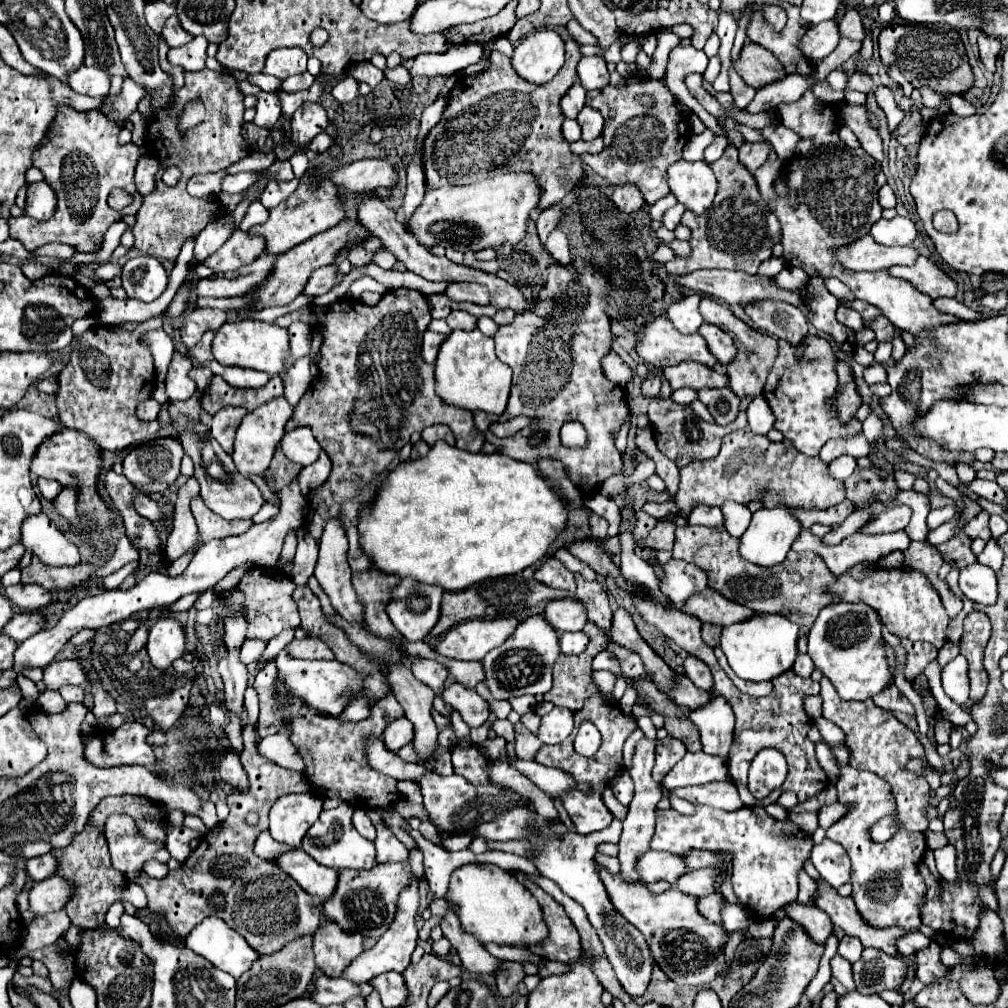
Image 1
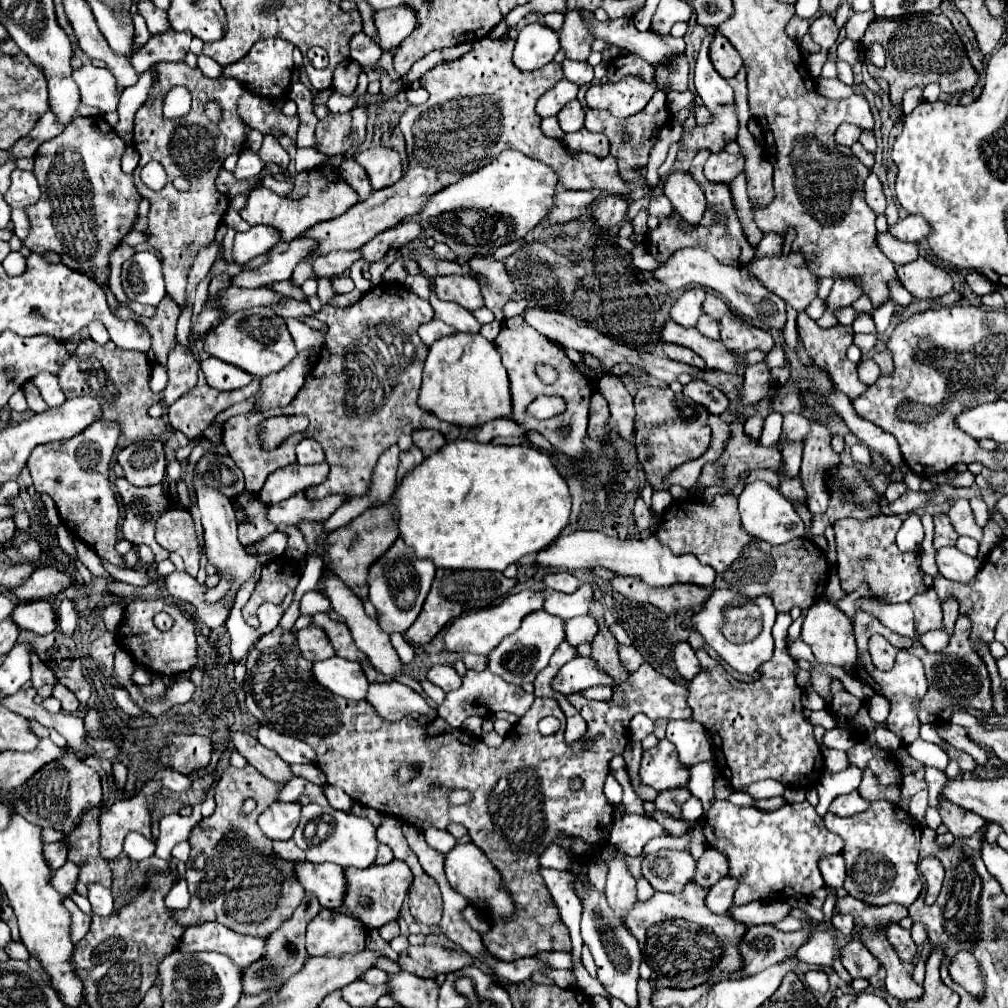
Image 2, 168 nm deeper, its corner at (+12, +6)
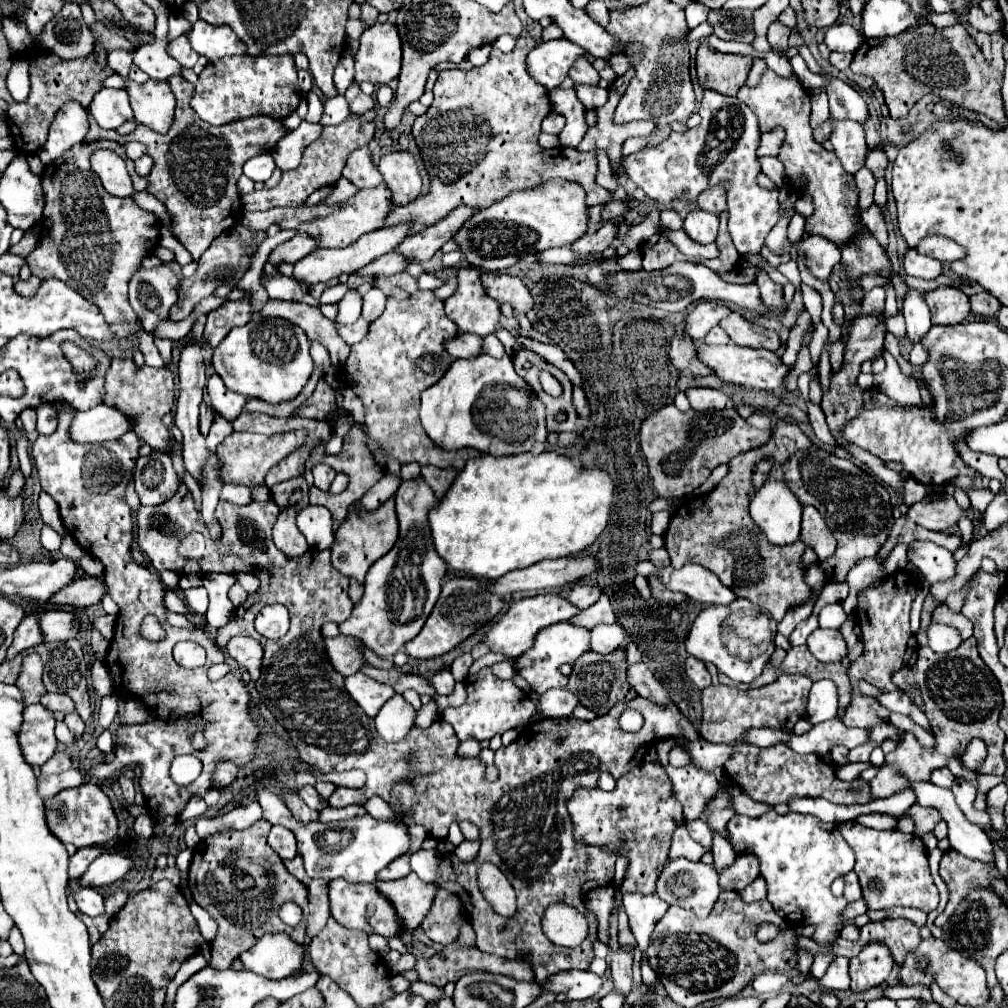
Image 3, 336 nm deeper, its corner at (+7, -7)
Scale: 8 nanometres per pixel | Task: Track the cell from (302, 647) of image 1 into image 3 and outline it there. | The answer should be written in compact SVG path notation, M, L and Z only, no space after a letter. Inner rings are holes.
M338 635L334 639L326 639L326 653L334 665L336 671L340 671L344 677L354 675L362 669L366 663L362 651L360 651L360 639Z

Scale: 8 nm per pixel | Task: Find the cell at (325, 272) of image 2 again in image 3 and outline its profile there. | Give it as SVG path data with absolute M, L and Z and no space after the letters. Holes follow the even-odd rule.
M390 251L382 257L378 257L372 265L366 265L360 271L356 271L356 275L362 275L362 277L388 277L388 275L402 273L408 265L410 265L410 261L402 253Z

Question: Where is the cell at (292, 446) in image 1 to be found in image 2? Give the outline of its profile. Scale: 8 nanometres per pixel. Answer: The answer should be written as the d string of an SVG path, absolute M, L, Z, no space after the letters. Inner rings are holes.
M303 438L299 444L297 444L297 462L299 464L319 464L325 460L325 454L323 454L323 448L311 440L311 438Z

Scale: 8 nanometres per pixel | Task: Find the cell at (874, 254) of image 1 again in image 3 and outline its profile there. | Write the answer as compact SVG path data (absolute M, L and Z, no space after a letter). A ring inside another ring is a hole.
M908 249L906 257L904 257L904 271L912 277L936 279L938 275L942 275L942 261L924 257L924 255L916 253L916 249Z

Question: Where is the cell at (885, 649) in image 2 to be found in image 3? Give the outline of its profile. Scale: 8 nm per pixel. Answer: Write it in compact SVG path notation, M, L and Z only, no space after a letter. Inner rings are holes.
M974 637L966 639L956 651L950 651L942 657L930 651L930 647L918 647L912 661L904 669L896 671L892 675L892 681L898 685L900 691L908 691L912 687L920 689L920 697L924 703L922 711L926 713L930 721L930 731L936 743L934 747L920 747L916 743L916 737L912 733L905 732L904 741L898 743L890 755L886 755L886 761L894 765L894 769L880 767L876 777L870 781L872 793L876 799L890 797L892 793L908 787L906 781L896 775L896 769L900 769L910 779L918 779L918 781L930 779L930 773L934 769L944 767L952 757L960 761L960 757L964 755L964 749L968 747L972 739L982 739L988 749L986 761L982 761L982 765L978 767L978 773L984 773L984 763L986 765L1006 763L1002 753L1002 745L1006 737L1004 737L1004 731L998 727L998 717L1004 705L1000 685L996 677L992 677L992 671L984 665L984 661L980 661Z

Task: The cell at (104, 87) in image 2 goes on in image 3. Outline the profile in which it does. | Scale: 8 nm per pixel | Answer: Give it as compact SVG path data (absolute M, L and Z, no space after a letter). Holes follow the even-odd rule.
M102 89L96 93L90 113L102 129L116 129L126 121L134 121L128 93L124 89Z

